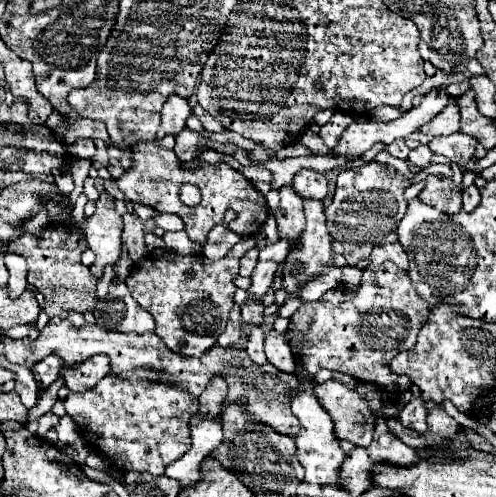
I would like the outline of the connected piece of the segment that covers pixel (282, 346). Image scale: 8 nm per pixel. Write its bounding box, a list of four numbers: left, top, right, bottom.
[264,332,296,372]

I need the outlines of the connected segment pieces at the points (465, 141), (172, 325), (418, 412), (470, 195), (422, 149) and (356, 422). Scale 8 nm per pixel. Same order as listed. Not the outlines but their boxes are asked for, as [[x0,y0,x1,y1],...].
[[428,132,478,168],[126,250,238,356],[400,398,428,434],[462,184,480,212],[408,146,432,170],[314,380,376,446]]

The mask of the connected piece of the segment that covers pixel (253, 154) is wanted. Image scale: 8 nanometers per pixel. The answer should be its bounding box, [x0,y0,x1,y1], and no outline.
[248,144,270,164]

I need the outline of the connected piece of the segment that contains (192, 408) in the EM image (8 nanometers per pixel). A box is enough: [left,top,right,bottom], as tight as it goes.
[64,370,198,478]

